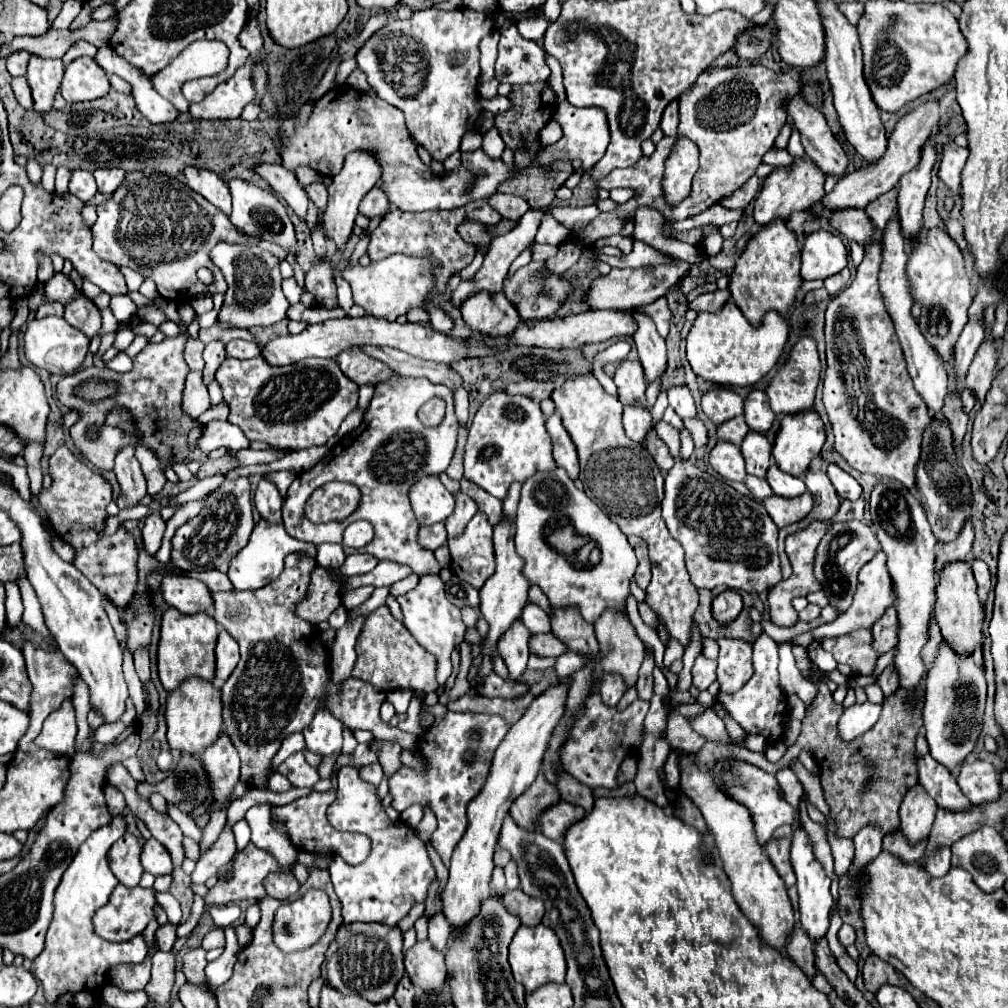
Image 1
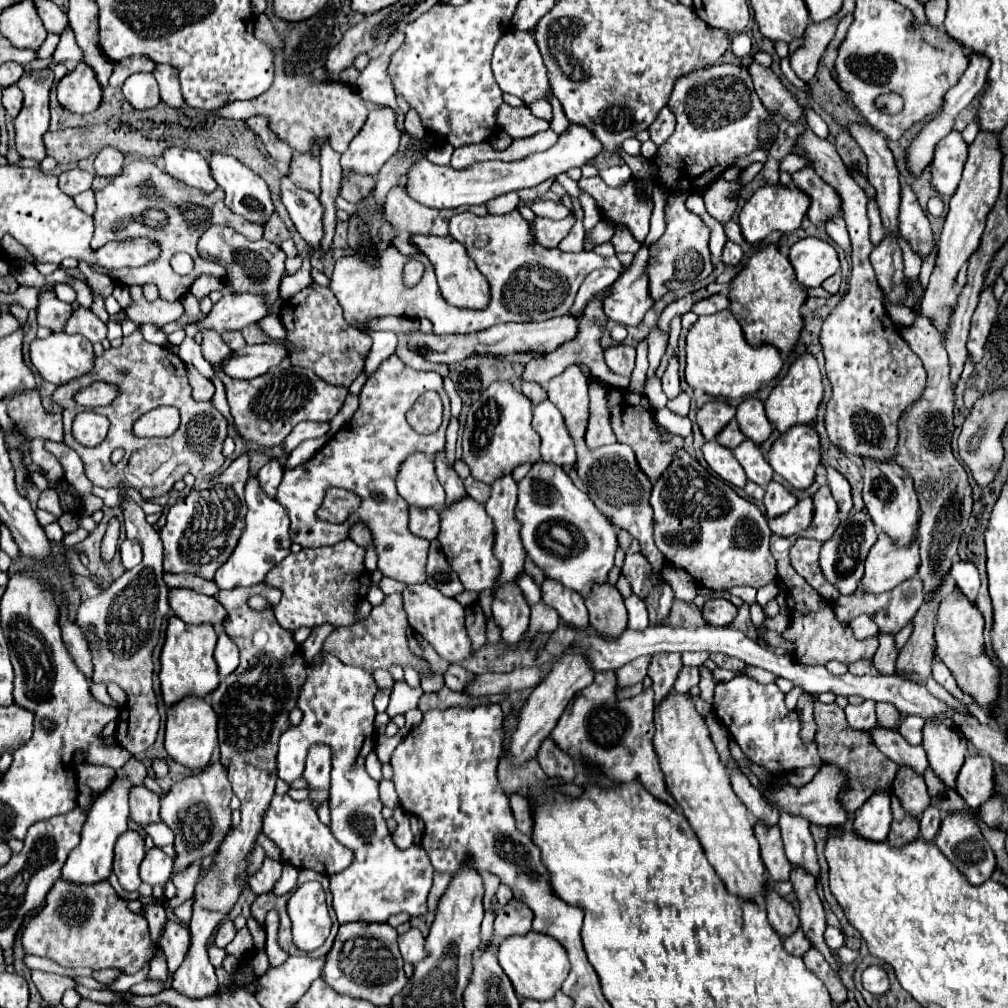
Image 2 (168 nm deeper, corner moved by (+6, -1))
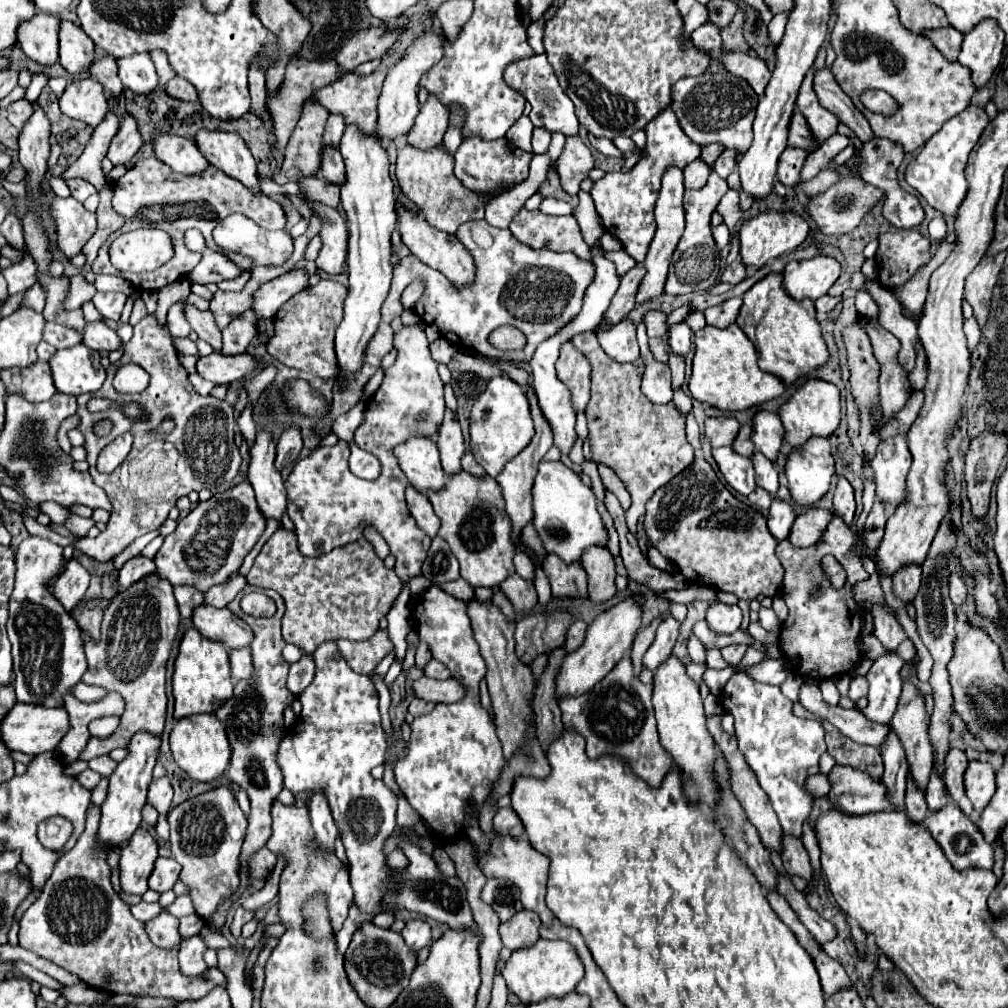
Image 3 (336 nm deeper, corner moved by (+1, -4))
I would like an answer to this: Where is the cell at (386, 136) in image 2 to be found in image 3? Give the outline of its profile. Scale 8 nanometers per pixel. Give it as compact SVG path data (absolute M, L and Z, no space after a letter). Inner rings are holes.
M427 31L423 37L419 37L401 57L401 61L397 65L393 65L387 73L387 79L383 83L383 93L379 97L379 119L377 119L377 129L375 135L379 135L379 139L405 139L413 127L413 121L419 113L419 101L417 101L417 83L421 79L421 75L425 71L429 71L429 67L433 63L437 63L443 57L443 49L441 49L441 39L437 35L433 35L431 31Z

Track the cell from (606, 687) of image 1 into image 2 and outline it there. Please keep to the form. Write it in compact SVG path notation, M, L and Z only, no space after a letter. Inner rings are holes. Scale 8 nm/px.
M640 656L638 660L632 660L630 664L618 668L618 686L628 686L628 684L642 682L644 676L648 674L650 660L652 660L650 656Z

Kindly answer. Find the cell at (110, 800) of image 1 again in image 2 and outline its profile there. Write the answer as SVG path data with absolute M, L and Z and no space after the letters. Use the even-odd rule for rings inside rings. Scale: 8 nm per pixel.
M86 762L78 766L78 782L90 786L94 792L104 792L114 780L114 776L116 772L108 766L94 766Z

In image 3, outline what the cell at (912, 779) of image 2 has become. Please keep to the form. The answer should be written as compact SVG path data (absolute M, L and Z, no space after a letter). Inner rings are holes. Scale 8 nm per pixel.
M903 683L903 693L899 697L899 705L897 711L889 723L889 727L895 731L895 735L899 737L905 755L907 755L907 763L909 763L909 777L915 783L915 787L919 791L927 791L927 779L931 777L933 771L933 753L931 753L931 743L927 737L927 723L925 723L925 703L923 697L919 695L917 687L913 683Z

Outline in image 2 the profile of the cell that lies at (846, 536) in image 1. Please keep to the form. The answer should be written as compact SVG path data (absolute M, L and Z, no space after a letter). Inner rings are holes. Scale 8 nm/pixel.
M858 512L854 516L848 516L848 520L838 526L838 532L834 532L830 542L822 544L820 550L822 572L834 586L838 586L842 594L854 594L856 588L860 586L860 580L864 576L864 560L870 548L874 546L876 536L878 536L878 528L870 520L870 516L866 512Z

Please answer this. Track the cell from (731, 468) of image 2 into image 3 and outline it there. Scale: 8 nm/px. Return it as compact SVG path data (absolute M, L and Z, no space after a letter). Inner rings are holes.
M719 447L719 449L713 449L711 453L725 481L735 491L739 491L741 495L749 495L755 489L755 471L749 457L737 455L731 447Z

